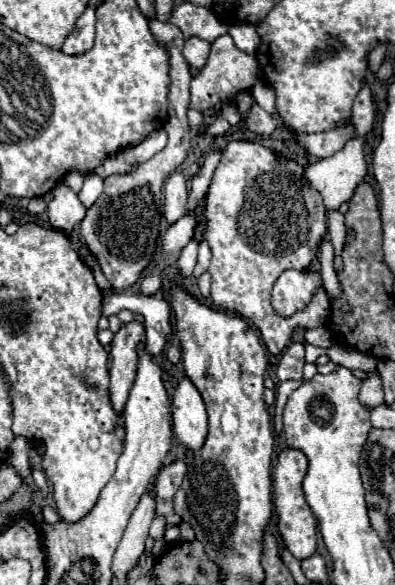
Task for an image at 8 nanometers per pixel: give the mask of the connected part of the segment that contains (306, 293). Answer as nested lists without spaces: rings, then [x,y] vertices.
[[[284,271],[274,283],[272,307],[278,315],[290,317],[308,305],[318,287],[322,287],[322,279],[316,271]]]

